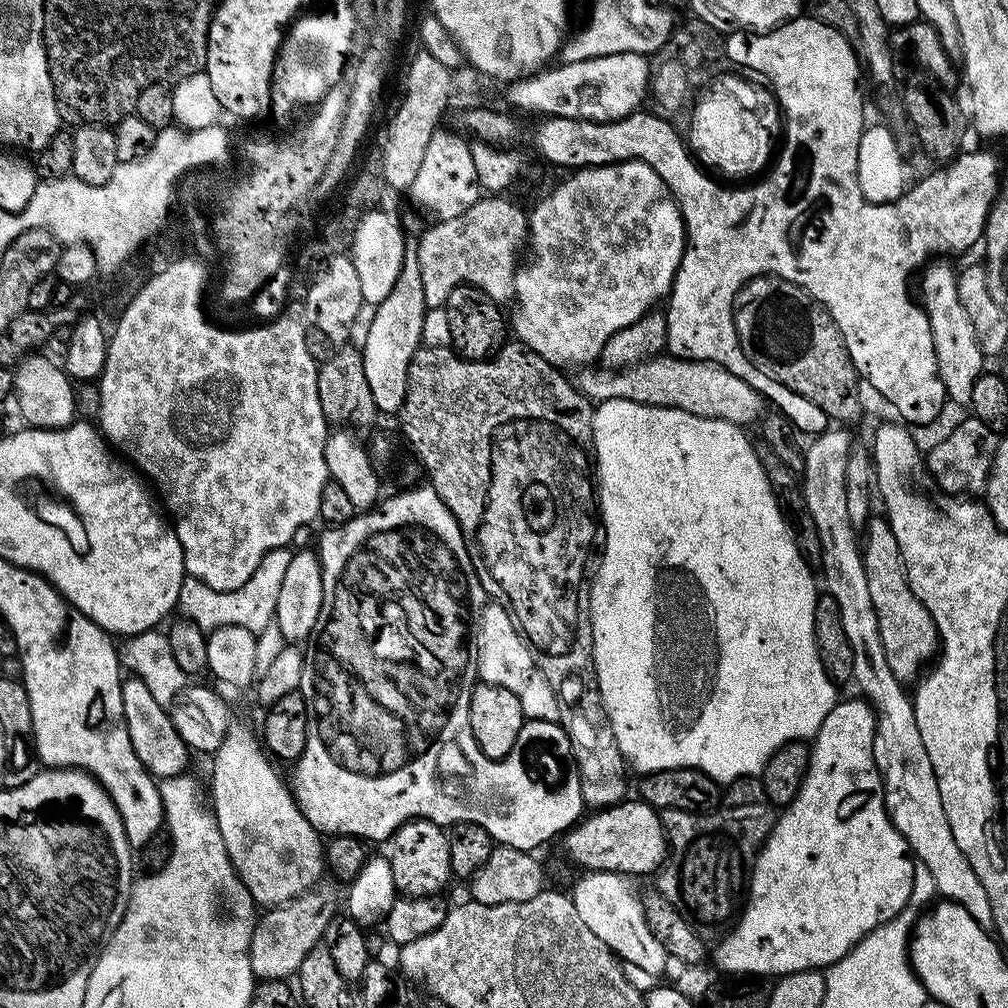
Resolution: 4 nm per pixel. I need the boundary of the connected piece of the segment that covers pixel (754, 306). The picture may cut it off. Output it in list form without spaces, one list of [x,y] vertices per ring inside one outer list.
[[[774,275],[754,276],[740,288],[732,304],[732,326],[743,357],[767,375],[774,377],[785,390],[804,397],[820,407],[831,421],[851,424],[862,414],[862,402],[855,390],[860,383],[859,373],[846,350],[844,336],[834,318],[804,288]]]

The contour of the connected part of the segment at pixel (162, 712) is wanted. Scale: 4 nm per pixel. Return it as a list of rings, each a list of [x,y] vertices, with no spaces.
[[[129,675],[122,683],[122,706],[126,718],[126,730],[130,730],[130,743],[134,746],[134,754],[142,762],[142,766],[153,777],[179,776],[185,771],[190,757],[190,749],[178,730],[172,725],[171,715],[165,705],[154,702],[154,694],[150,694],[146,682]]]

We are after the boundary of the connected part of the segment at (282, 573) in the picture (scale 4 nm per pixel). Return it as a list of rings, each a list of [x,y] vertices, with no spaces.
[[[288,546],[270,550],[264,555],[258,570],[254,570],[251,578],[242,586],[238,586],[238,590],[233,592],[220,593],[218,590],[206,586],[202,581],[196,580],[193,576],[185,575],[184,585],[180,591],[179,615],[197,622],[216,620],[212,622],[215,622],[217,625],[265,625],[269,620],[273,619],[278,606],[278,589],[282,587],[282,578],[286,578],[286,566],[290,566],[292,554],[293,549]]]

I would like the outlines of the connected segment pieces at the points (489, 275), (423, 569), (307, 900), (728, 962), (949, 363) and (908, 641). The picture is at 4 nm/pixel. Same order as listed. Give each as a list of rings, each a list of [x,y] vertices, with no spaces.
[[[488,194],[474,202],[464,214],[449,220],[433,222],[418,236],[418,266],[422,266],[422,294],[425,309],[443,309],[450,290],[459,284],[473,284],[497,302],[511,301],[516,287],[516,269],[521,259],[520,247],[528,240],[528,216],[512,200],[503,200],[500,194]]]
[[[412,486],[407,490],[400,490],[404,492],[398,493],[397,496],[390,497],[389,500],[387,500],[387,498],[381,499],[378,506],[373,506],[367,510],[361,511],[359,514],[353,516],[350,522],[325,527],[323,529],[325,532],[320,536],[318,555],[320,565],[322,566],[322,610],[318,610],[318,622],[314,622],[314,630],[308,635],[306,647],[303,649],[304,669],[302,670],[301,684],[298,691],[304,696],[304,701],[308,707],[308,737],[306,738],[304,753],[301,754],[300,759],[295,761],[294,764],[294,768],[296,768],[296,788],[294,784],[296,804],[302,810],[302,814],[306,819],[316,827],[316,831],[321,834],[327,834],[329,837],[357,836],[364,842],[371,842],[370,840],[381,840],[381,842],[384,842],[396,833],[398,826],[402,826],[408,820],[433,820],[435,824],[441,826],[477,824],[478,826],[482,826],[482,830],[486,830],[486,834],[492,836],[493,841],[495,841],[497,845],[506,848],[517,848],[523,852],[535,853],[537,851],[536,848],[542,847],[547,840],[554,839],[556,835],[557,839],[561,834],[567,832],[586,812],[586,805],[582,798],[582,786],[580,785],[580,772],[577,770],[576,763],[572,757],[570,738],[566,734],[566,730],[557,721],[525,719],[522,730],[518,734],[518,742],[514,742],[514,750],[510,750],[508,756],[505,756],[503,760],[491,760],[482,754],[482,750],[470,730],[470,718],[468,715],[470,714],[470,694],[472,693],[472,687],[478,682],[478,677],[476,675],[476,634],[478,631],[480,612],[484,609],[486,603],[486,593],[476,573],[474,562],[468,553],[468,543],[464,541],[464,535],[458,526],[458,522],[454,518],[454,514],[450,514],[450,510],[442,502],[442,498],[438,498],[438,494],[432,487],[420,487],[421,486]]]
[[[325,882],[317,883],[314,887],[310,888],[307,892],[305,892],[301,896],[297,896],[294,900],[289,901],[286,905],[274,906],[271,907],[268,912],[264,915],[264,913],[257,919],[255,930],[251,934],[251,970],[257,976],[257,979],[260,979],[264,982],[282,982],[288,979],[291,979],[298,971],[301,966],[302,959],[313,949],[314,945],[319,944],[323,941],[323,937],[325,934],[326,926],[333,923],[335,919],[334,914],[336,912],[336,908],[338,906],[338,892],[337,890],[330,884],[324,884]]]
[[[841,699],[832,707],[830,714],[826,714],[826,722],[822,722],[822,726],[816,731],[814,743],[811,745],[812,757],[806,778],[796,797],[777,815],[776,823],[772,826],[768,840],[760,847],[756,863],[752,865],[750,883],[746,888],[746,903],[735,921],[736,929],[716,948],[716,964],[724,971],[724,974],[779,978],[798,970],[827,969],[828,965],[841,960],[863,936],[870,934],[870,930],[895,918],[908,904],[914,886],[914,866],[917,861],[900,831],[892,825],[892,819],[888,816],[888,808],[884,805],[884,781],[881,780],[880,772],[876,769],[876,763],[872,757],[872,743],[876,733],[876,714],[867,700],[855,699]]]
[[[933,259],[923,269],[923,272],[925,271],[924,281],[920,284],[920,292],[924,295],[922,307],[930,322],[930,334],[934,338],[934,354],[938,362],[938,374],[944,383],[947,399],[951,403],[953,400],[956,404],[968,406],[972,403],[976,380],[985,371],[986,353],[980,347],[980,336],[975,322],[967,313],[966,306],[962,306],[962,302],[959,301],[958,286],[956,285],[957,269],[952,269],[944,261],[947,259],[936,259]]]
[[[873,515],[863,529],[862,551],[866,586],[870,586],[870,598],[878,614],[878,634],[882,634],[882,650],[886,650],[890,670],[894,670],[894,678],[905,682],[915,681],[937,655],[940,636],[930,610],[926,610],[914,590],[910,590],[902,554],[898,550],[898,538],[894,538],[894,530],[890,530],[883,515]]]

